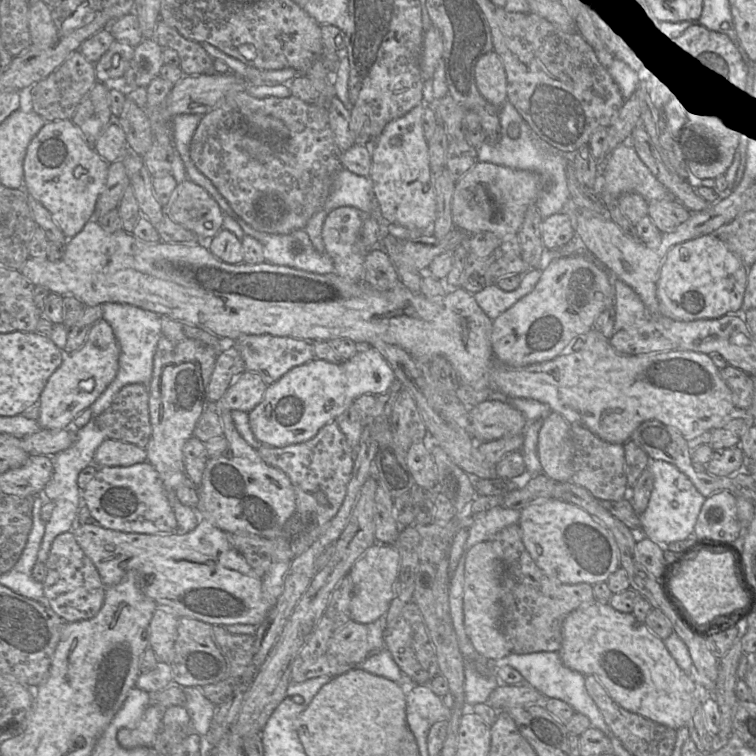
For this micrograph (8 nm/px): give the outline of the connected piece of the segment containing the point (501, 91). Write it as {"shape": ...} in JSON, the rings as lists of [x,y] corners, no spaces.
{"shape":[[[493,50],[480,58],[475,67],[476,85],[483,98],[495,107],[507,101],[507,77],[503,62]]]}

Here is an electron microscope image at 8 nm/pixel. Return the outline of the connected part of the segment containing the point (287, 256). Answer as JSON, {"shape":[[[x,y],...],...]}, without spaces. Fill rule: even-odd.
{"shape":[[[237,215],[236,221],[245,235],[261,243],[264,262],[322,275],[335,272],[332,259],[315,250],[305,229],[286,235],[275,235],[253,229]]]}

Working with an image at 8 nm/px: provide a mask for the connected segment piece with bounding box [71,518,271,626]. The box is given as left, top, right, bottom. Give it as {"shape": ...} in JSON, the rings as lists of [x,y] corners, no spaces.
{"shape":[[[202,518],[192,531],[185,534],[127,533],[106,529],[96,523],[75,525],[71,532],[83,552],[95,565],[106,586],[119,584],[124,579],[133,581],[157,607],[168,609],[178,617],[188,617],[212,626],[233,624],[259,626],[271,610],[262,593],[262,578],[236,550],[229,534],[206,518]]]}

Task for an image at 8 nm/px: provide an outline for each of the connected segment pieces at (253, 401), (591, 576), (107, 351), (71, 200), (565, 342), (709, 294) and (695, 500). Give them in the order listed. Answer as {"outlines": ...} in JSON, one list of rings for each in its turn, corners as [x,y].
{"outlines":[[[[244,370],[227,389],[223,403],[230,410],[249,413],[261,402],[267,386],[259,374]]],[[[558,499],[533,503],[520,510],[518,525],[523,544],[536,565],[560,583],[606,582],[620,567],[619,550],[611,531],[574,504]]],[[[104,318],[91,328],[86,341],[76,351],[66,353],[62,364],[50,376],[40,398],[41,428],[65,429],[73,427],[74,419],[96,401],[114,380],[119,369],[120,347],[113,328]]],[[[71,120],[47,122],[31,140],[24,158],[24,187],[40,202],[66,238],[82,231],[92,219],[104,188],[109,163],[93,148]]],[[[582,255],[556,257],[550,262],[534,289],[493,320],[491,344],[495,359],[510,367],[524,367],[559,356],[579,335],[593,328],[598,315],[614,307],[615,289],[609,274]]],[[[714,234],[676,244],[668,250],[660,269],[659,312],[677,321],[720,318],[737,313],[743,303],[747,278],[748,268]]],[[[650,460],[649,469],[653,474],[653,489],[646,510],[639,515],[643,536],[658,544],[669,544],[688,538],[693,534],[706,498],[675,465],[662,460]]]]}

